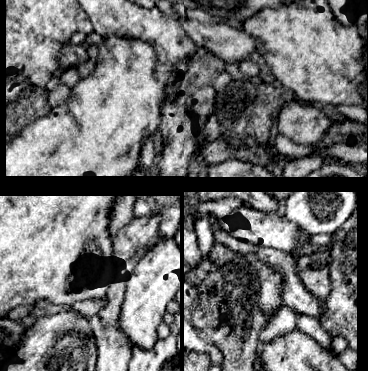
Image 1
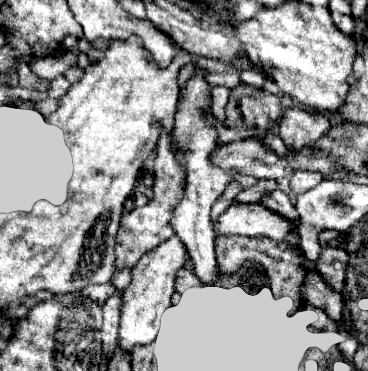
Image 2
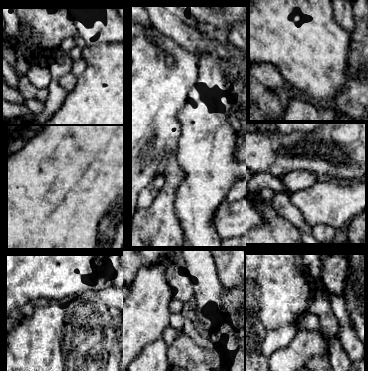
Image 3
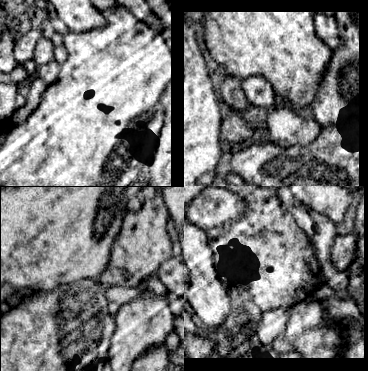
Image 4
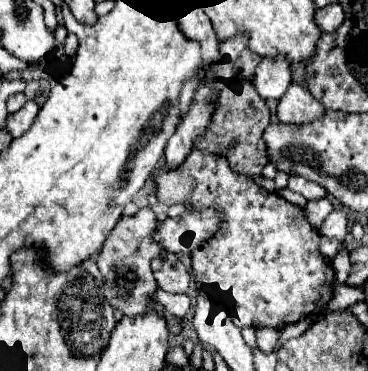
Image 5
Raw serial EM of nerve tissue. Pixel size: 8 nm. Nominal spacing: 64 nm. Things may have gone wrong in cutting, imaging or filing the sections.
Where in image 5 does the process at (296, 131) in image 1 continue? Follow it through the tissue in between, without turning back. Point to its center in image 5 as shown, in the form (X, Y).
(298, 106)

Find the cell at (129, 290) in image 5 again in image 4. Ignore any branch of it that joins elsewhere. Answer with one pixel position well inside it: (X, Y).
(143, 243)

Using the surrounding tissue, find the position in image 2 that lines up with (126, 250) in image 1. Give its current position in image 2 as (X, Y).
(130, 240)

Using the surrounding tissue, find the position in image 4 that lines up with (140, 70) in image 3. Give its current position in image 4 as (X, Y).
(119, 63)

